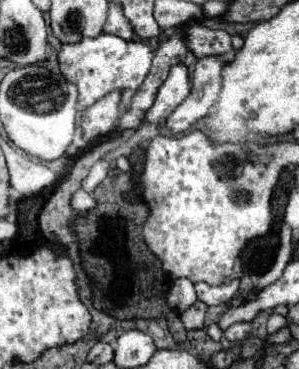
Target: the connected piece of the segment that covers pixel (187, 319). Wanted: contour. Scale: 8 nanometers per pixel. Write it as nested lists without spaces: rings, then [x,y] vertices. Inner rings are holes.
[[[196,300],[192,308],[188,308],[186,312],[182,312],[182,316],[184,316],[184,328],[186,330],[198,330],[198,328],[202,328],[204,326],[204,314],[206,314],[206,310],[208,310],[208,306],[204,302]]]

